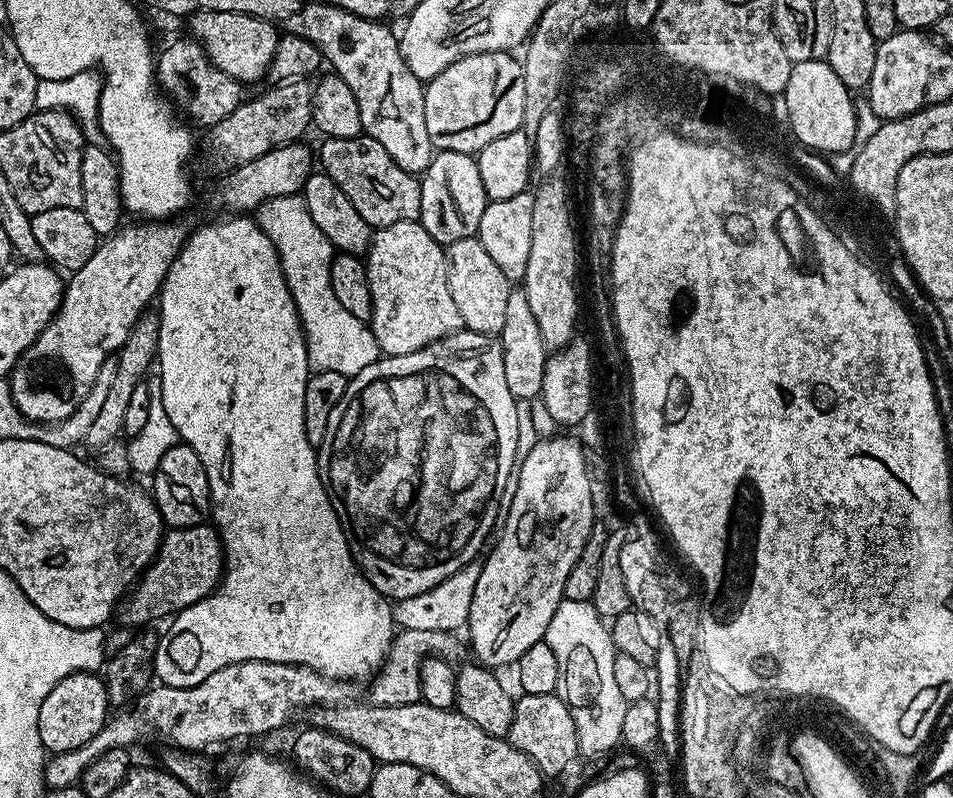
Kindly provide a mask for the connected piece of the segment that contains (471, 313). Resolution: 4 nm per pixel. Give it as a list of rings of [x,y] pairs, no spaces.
[[[476,237],[462,238],[447,245],[450,295],[458,306],[460,323],[467,331],[496,336],[506,322],[506,298],[510,291],[508,275],[500,269],[500,261],[486,254],[486,246]]]

